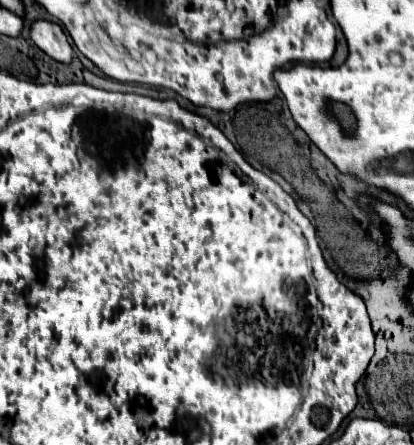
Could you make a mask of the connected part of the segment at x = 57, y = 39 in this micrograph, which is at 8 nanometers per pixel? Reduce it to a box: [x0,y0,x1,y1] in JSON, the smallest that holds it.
[32,21,74,63]

